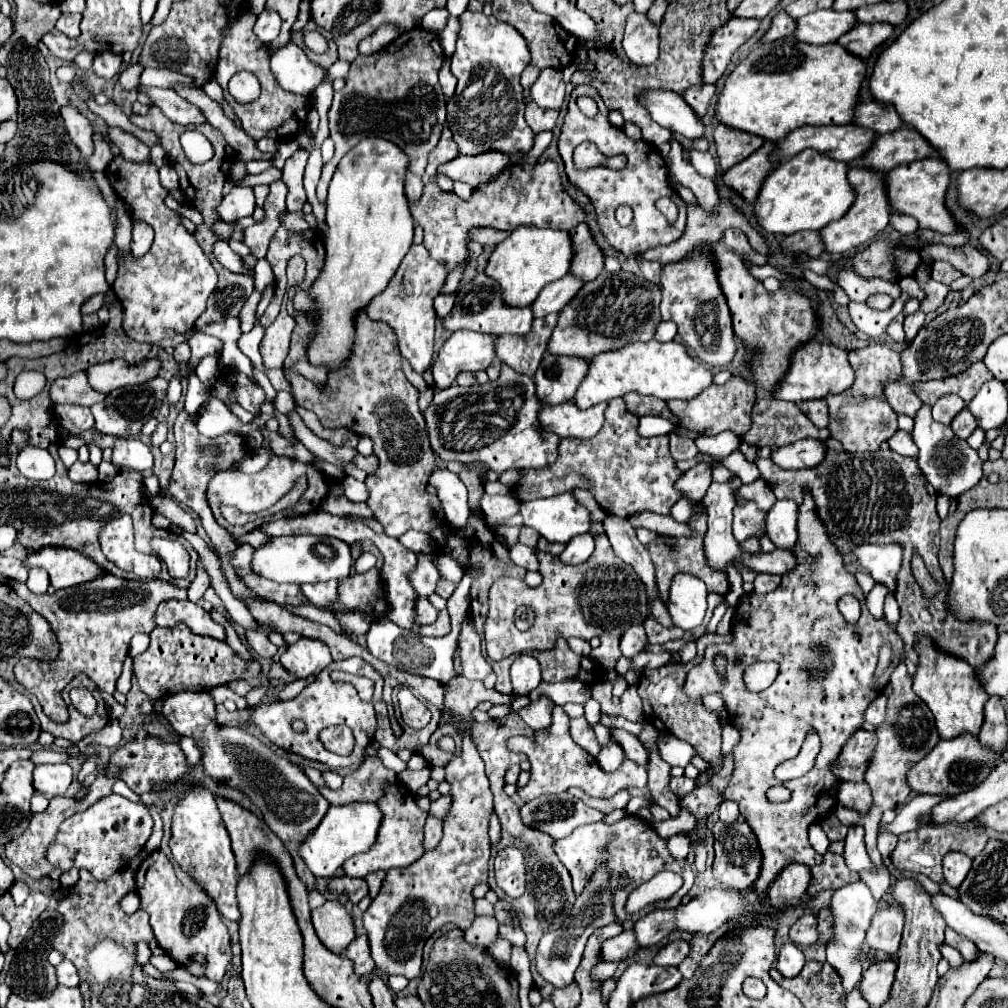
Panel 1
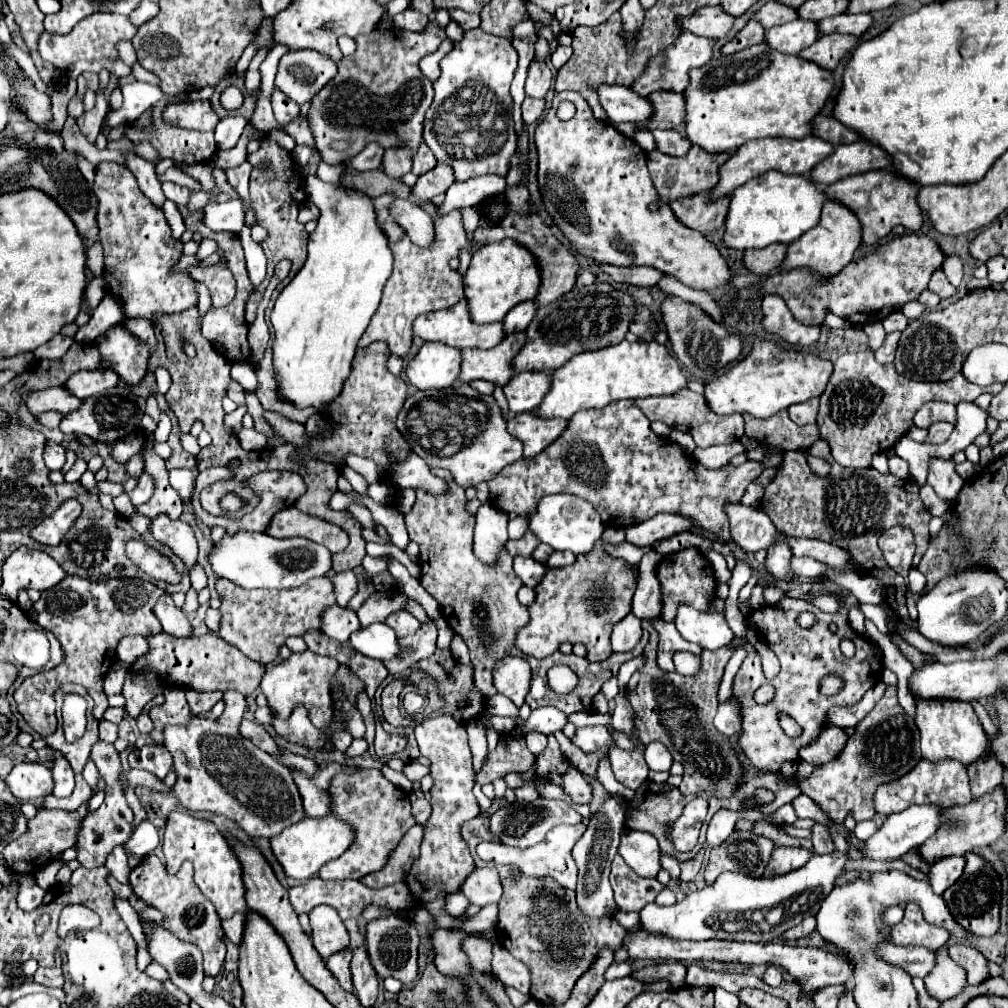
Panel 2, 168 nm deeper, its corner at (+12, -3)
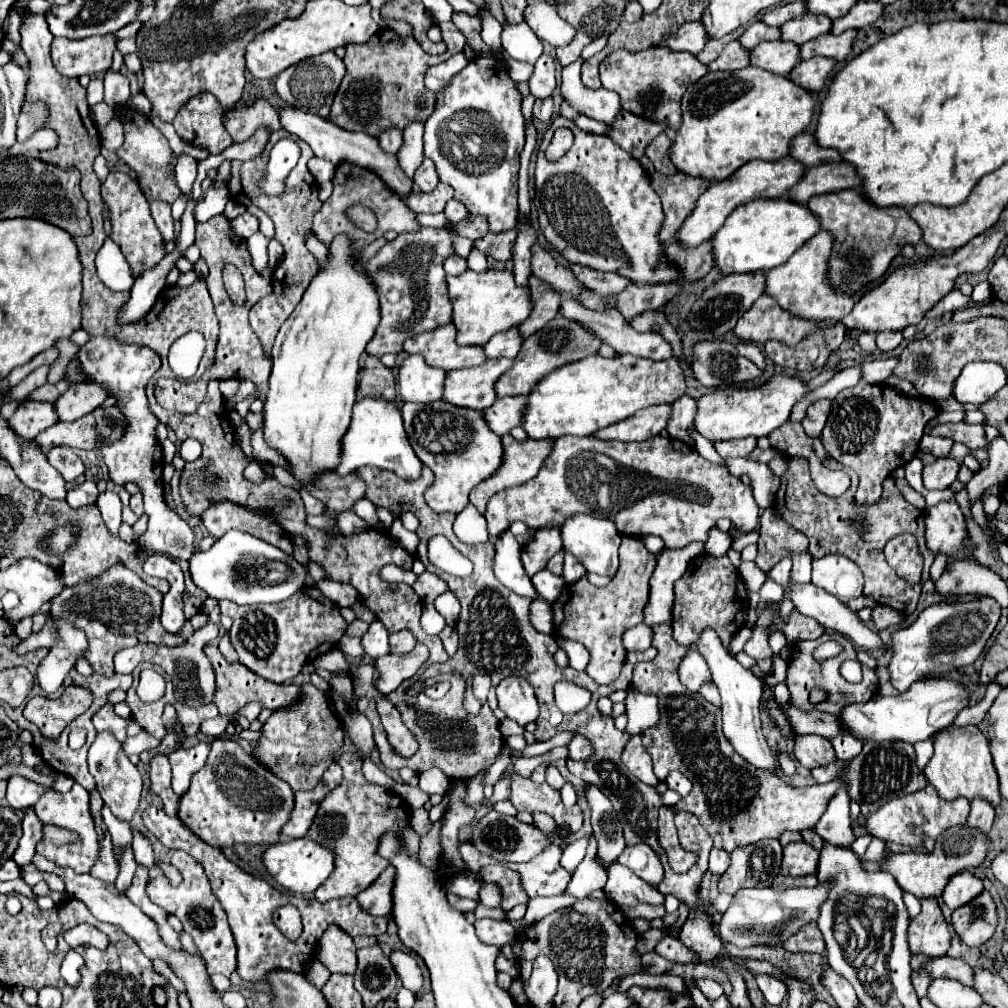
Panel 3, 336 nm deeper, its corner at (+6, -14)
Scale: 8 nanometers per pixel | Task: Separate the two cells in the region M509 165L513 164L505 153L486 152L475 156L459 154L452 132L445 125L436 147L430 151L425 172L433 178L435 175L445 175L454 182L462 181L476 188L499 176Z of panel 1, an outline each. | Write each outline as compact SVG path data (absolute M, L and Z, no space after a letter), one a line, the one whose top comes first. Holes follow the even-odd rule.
M445 125L436 147L430 151L429 161L427 161L427 168L425 170L426 174L434 178L440 164L452 161L452 159L455 159L458 155L459 150L452 138L452 132L449 132L448 126Z
M486 152L475 156L459 154L452 161L440 164L436 175L445 175L454 182L462 181L476 188L499 176L509 165L513 164L505 153Z

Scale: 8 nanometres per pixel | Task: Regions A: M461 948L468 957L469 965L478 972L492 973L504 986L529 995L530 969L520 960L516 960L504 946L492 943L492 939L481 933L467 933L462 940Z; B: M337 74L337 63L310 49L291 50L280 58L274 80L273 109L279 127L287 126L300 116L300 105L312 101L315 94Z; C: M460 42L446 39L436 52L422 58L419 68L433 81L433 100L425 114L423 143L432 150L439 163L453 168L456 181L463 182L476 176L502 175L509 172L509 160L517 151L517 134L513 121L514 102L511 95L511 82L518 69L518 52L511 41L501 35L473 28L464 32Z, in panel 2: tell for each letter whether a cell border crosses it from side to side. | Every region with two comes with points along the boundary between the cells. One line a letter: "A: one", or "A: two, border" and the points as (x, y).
A: two, border (493, 943), (490, 960), (491, 972)
B: two, border (275, 89), (279, 89), (299, 105)
C: two, border (453, 42), (450, 51), (438, 64), (440, 72), (435, 81)

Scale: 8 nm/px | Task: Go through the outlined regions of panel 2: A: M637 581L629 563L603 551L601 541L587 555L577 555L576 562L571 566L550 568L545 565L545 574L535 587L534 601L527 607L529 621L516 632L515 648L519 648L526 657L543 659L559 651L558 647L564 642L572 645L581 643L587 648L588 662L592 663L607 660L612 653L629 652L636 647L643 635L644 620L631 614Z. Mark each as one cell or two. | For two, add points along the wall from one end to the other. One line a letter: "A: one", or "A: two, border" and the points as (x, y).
A: two, border (630, 614), (628, 613), (612, 628), (610, 646), (613, 652)

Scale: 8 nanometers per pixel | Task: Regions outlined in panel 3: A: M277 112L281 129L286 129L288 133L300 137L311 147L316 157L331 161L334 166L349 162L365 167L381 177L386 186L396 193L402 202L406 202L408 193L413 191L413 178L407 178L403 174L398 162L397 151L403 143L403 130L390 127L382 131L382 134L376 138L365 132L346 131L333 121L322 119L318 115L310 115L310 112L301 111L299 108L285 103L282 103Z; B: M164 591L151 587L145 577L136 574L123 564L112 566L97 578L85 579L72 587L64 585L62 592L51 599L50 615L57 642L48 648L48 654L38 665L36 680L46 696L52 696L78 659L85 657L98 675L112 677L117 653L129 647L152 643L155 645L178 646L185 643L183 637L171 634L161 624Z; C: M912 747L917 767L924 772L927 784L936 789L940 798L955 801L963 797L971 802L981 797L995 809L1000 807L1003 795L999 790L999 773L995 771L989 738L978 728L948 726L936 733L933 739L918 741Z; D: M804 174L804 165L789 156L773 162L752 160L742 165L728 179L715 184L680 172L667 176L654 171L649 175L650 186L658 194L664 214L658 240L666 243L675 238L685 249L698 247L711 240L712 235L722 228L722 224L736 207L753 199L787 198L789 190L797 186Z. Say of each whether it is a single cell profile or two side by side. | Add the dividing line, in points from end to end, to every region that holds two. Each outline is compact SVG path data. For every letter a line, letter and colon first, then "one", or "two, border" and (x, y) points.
A: two, border (378, 138), (379, 145), (384, 150), (396, 154)
B: two, border (51, 616), (56, 615), (67, 618), (85, 633), (88, 644), (85, 656)
C: two, border (933, 739), (933, 754), (923, 770)
D: two, border (710, 183), (695, 200), (692, 210), (681, 223), (674, 235), (675, 237)

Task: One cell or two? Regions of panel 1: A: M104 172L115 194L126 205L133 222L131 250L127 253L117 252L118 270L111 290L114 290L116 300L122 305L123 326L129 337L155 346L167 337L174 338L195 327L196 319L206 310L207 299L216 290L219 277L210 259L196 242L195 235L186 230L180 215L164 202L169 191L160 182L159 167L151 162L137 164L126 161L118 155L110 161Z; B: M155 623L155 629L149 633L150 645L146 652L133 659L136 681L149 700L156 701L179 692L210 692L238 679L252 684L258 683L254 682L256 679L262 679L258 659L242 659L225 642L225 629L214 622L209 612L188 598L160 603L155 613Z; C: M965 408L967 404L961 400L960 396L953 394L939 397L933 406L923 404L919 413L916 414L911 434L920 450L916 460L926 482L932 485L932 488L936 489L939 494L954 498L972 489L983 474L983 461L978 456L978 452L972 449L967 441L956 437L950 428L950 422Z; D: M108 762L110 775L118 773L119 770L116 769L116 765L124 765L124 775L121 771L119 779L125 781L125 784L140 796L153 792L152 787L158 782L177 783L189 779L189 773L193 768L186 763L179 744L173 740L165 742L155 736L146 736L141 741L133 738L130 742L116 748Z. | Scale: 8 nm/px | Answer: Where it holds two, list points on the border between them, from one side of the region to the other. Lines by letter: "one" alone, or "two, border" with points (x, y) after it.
A: two, border (133, 222), (145, 222), (153, 230), (154, 236), (144, 254), (135, 256), (130, 250)
B: two, border (156, 626), (168, 627), (181, 622), (197, 634), (212, 636), (224, 641)
C: two, border (931, 406), (930, 414), (938, 422), (949, 426)
D: one

